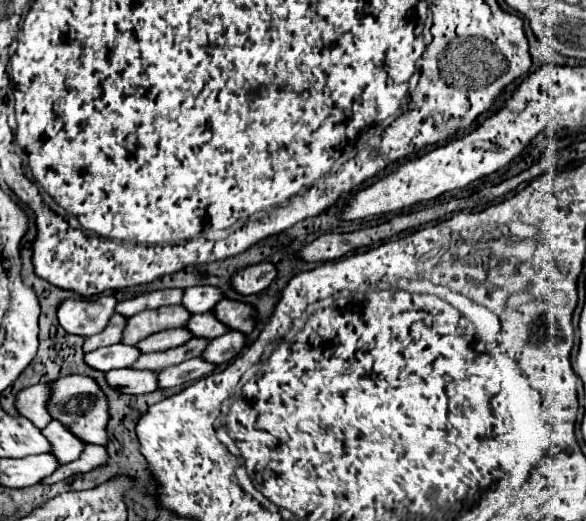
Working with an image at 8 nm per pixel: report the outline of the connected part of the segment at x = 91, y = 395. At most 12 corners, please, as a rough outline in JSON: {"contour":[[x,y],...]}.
{"contour":[[83,375],[53,381],[53,419],[105,445],[109,399]]}

